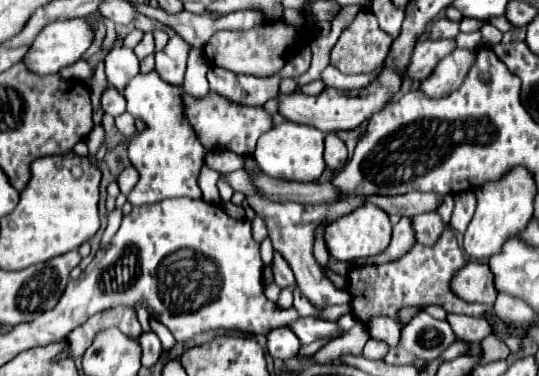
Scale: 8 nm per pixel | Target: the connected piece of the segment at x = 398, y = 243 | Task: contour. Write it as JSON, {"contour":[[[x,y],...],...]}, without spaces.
{"contour":[[[402,218],[392,232],[392,240],[388,244],[388,248],[376,256],[370,258],[362,258],[356,260],[358,266],[368,266],[368,264],[386,264],[386,262],[396,262],[398,258],[402,258],[404,254],[408,254],[408,250],[412,250],[416,244],[416,232],[412,228],[412,220],[410,218]]]}

